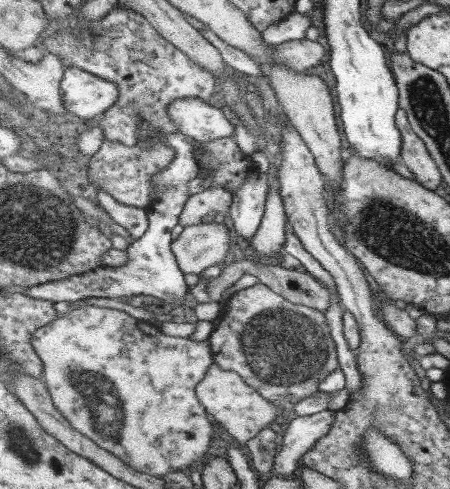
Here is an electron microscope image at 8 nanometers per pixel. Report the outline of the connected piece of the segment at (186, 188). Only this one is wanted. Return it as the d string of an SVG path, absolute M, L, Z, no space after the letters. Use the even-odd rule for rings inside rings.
M145 124L139 131L141 139L138 144L141 146L150 146L156 142L167 142L169 146L177 152L175 160L164 173L157 173L154 178L156 184L166 184L166 189L159 191L158 201L155 201L145 212L148 213L150 226L141 239L130 243L127 250L129 251L129 262L123 266L107 267L103 266L91 272L81 273L71 278L56 280L37 285L26 287L22 292L31 298L40 298L41 300L52 300L53 302L69 302L78 304L84 298L116 298L126 296L153 296L159 298L173 308L180 308L183 304L187 292L190 292L189 286L185 284L185 273L178 265L177 257L172 249L171 230L179 225L181 213L190 197L190 182L199 174L199 163L195 155L195 147L192 145L191 137L183 133L167 134L163 136L161 132L156 132L155 126ZM153 134L157 134L153 138Z

